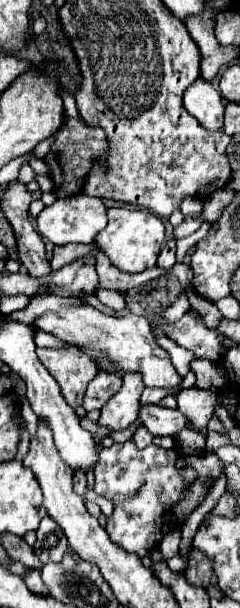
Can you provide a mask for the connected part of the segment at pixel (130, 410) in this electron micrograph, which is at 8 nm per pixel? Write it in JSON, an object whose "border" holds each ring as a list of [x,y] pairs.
{"border":[[[125,373],[123,387],[103,405],[99,425],[109,427],[113,431],[127,429],[139,415],[139,409],[141,409],[139,397],[143,389],[145,385],[141,379],[141,373]]]}

